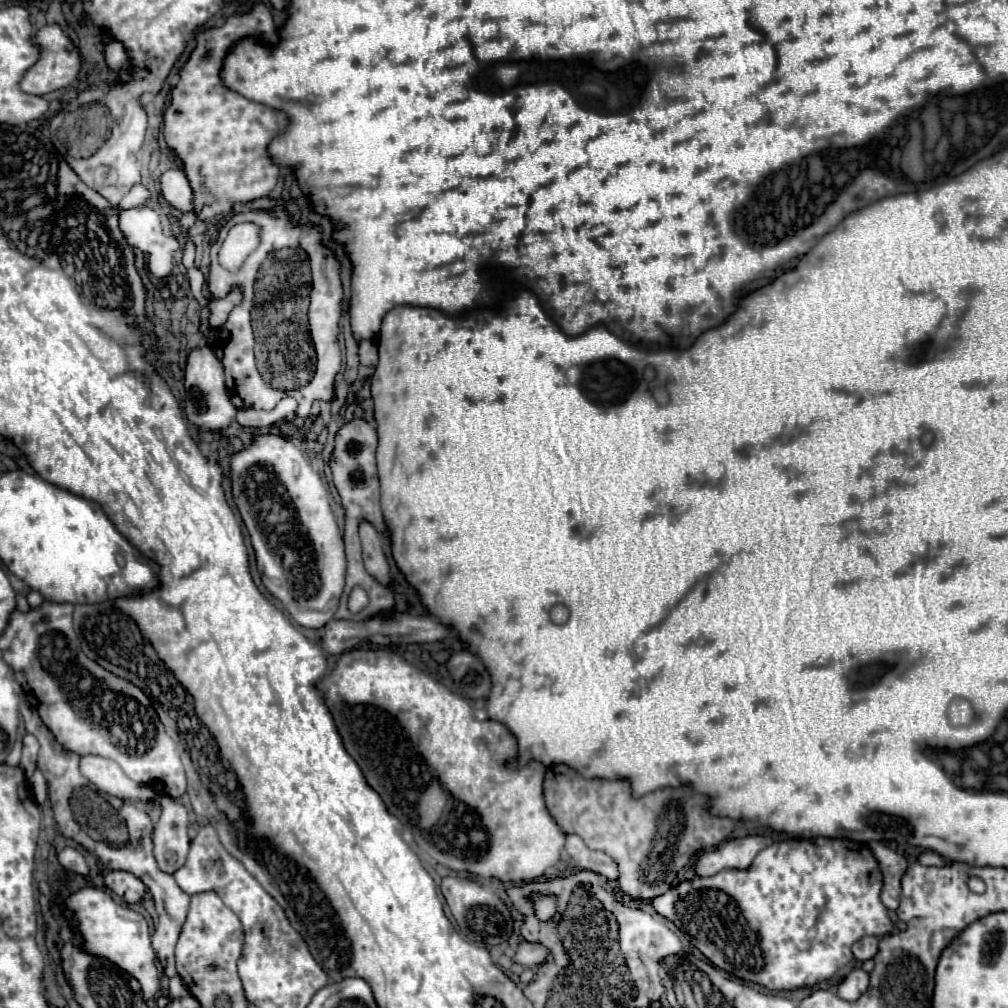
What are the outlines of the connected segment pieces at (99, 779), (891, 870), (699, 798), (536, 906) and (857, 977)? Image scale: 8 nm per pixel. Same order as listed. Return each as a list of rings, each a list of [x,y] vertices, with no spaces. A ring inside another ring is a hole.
[[[83,755],[79,761],[79,771],[83,777],[93,781],[93,785],[97,785],[97,789],[101,789],[103,793],[115,795],[119,799],[143,801],[147,805],[159,805],[153,799],[155,791],[151,787],[135,783],[129,777],[125,777],[121,767],[111,759],[105,759],[99,755]]]
[[[871,841],[869,849],[873,851],[875,859],[881,863],[881,871],[883,871],[883,893],[881,893],[881,901],[889,911],[895,911],[899,905],[899,895],[901,895],[901,877],[907,869],[907,861],[905,857],[897,855],[895,851],[891,851],[889,847],[881,845],[879,841]]]
[[[551,765],[545,775],[543,793],[547,809],[561,831],[577,833],[589,849],[609,853],[619,865],[621,891],[645,901],[669,891],[677,871],[691,857],[717,847],[735,829],[733,819],[719,817],[717,821],[711,815],[709,799],[691,785],[665,787],[635,799],[627,779],[585,779],[567,765]],[[605,785],[611,785],[611,789],[605,789]]]
[[[533,891],[529,895],[529,899],[531,899],[533,911],[535,911],[535,915],[537,915],[539,921],[551,921],[555,917],[555,913],[557,913],[557,897]]]
[[[853,969],[839,985],[837,985],[837,995],[845,1001],[855,1001],[865,993],[869,987],[869,975],[863,969]]]

